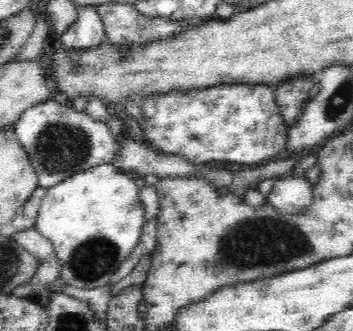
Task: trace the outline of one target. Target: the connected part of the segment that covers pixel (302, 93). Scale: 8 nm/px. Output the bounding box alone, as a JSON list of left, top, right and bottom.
[274,76,316,128]

